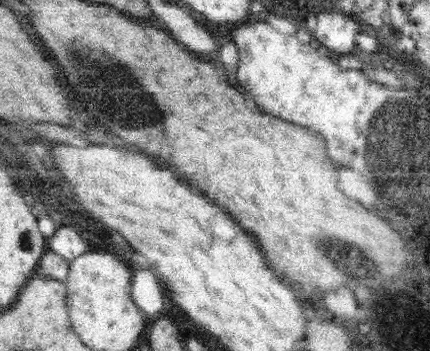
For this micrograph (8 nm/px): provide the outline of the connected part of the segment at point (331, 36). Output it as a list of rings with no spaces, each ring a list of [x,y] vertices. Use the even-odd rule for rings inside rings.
[[[317,12],[317,24],[311,34],[317,39],[317,45],[323,45],[332,53],[349,54],[355,49],[355,36],[361,25],[351,16],[337,12]]]

